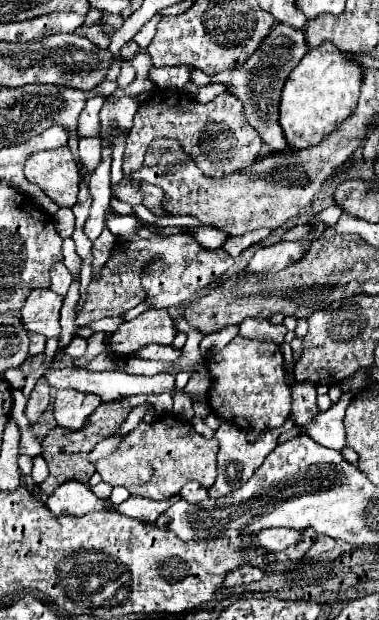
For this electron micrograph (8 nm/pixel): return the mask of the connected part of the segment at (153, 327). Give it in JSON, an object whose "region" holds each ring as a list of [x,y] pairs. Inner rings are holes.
{"region":[[[148,309],[136,319],[122,321],[120,327],[110,337],[110,351],[116,357],[128,357],[132,351],[148,343],[172,345],[176,337],[174,323],[166,309]]]}

